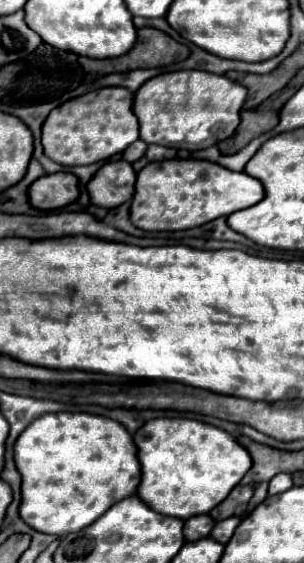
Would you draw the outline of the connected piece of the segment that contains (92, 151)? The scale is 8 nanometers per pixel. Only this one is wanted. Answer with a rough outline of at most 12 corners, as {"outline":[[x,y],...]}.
{"outline":[[102,87],[52,109],[44,153],[66,167],[138,139],[134,93]]}

